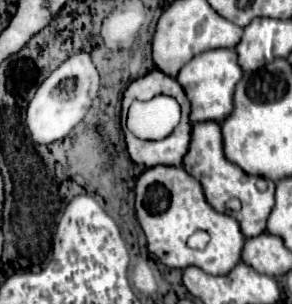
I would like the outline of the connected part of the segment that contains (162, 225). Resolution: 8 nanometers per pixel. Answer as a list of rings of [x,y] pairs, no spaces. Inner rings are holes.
[[[166,165],[150,167],[148,171],[144,171],[138,177],[134,191],[136,191],[136,217],[138,217],[138,223],[144,229],[146,239],[148,239],[148,251],[154,253],[164,265],[178,267],[178,269],[196,265],[196,267],[204,269],[210,275],[226,275],[240,261],[240,251],[242,251],[242,245],[244,245],[244,235],[242,235],[242,231],[238,227],[238,221],[234,217],[230,217],[230,215],[214,211],[206,203],[200,183],[192,175],[188,175],[182,167],[166,167]],[[198,229],[204,229],[204,231],[210,233],[210,241],[208,241],[204,251],[194,251],[194,249],[186,247],[186,239],[194,231],[198,231]]]

